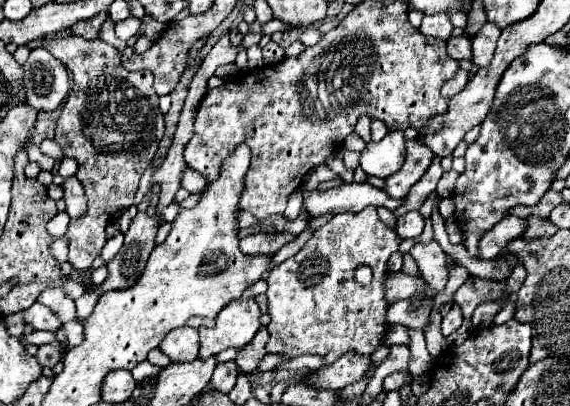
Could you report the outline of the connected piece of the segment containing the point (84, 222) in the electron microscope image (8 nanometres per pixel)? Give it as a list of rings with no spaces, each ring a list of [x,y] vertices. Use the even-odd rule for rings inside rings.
[[[63,36],[63,38],[47,38],[47,40],[33,40],[31,44],[25,44],[29,50],[31,48],[47,48],[55,58],[65,62],[65,66],[73,74],[73,90],[63,106],[63,112],[57,122],[55,130],[55,142],[61,146],[65,156],[71,156],[77,160],[79,170],[77,178],[85,188],[87,196],[87,212],[75,220],[69,222],[67,232],[63,238],[69,242],[69,256],[67,262],[75,270],[89,270],[91,262],[99,256],[101,248],[105,246],[105,226],[115,220],[115,216],[129,208],[133,204],[133,196],[137,192],[139,178],[143,176],[147,164],[157,154],[159,142],[163,138],[163,114],[159,110],[159,96],[153,90],[153,76],[147,70],[141,72],[129,72],[123,70],[121,66],[121,56],[119,52],[109,46],[103,40],[83,40],[79,36]]]

